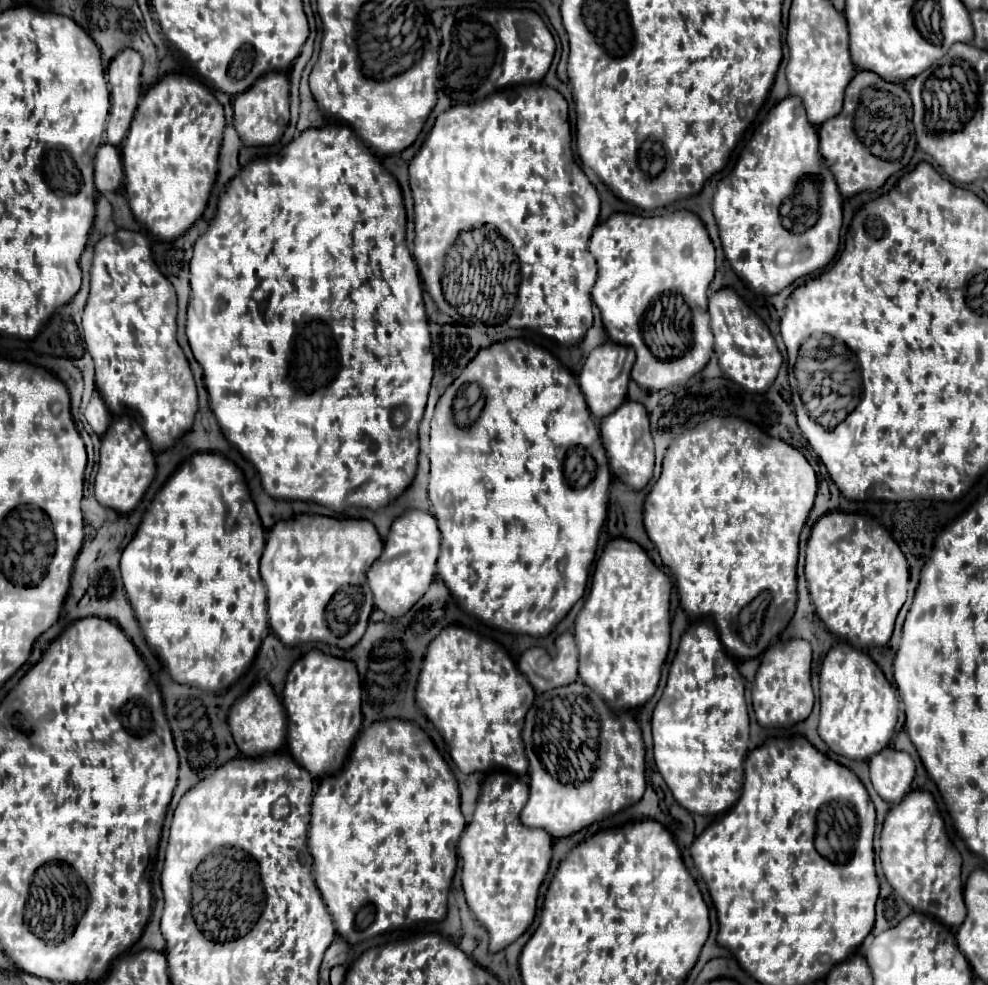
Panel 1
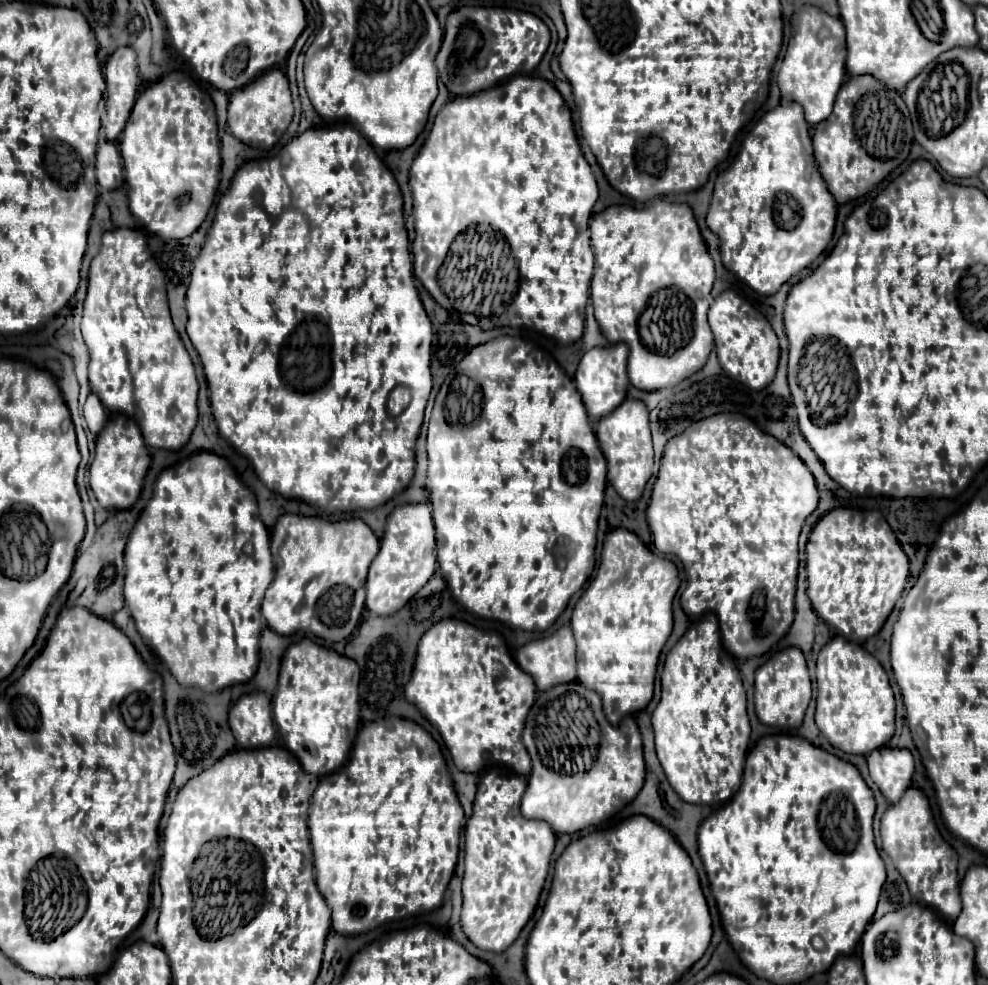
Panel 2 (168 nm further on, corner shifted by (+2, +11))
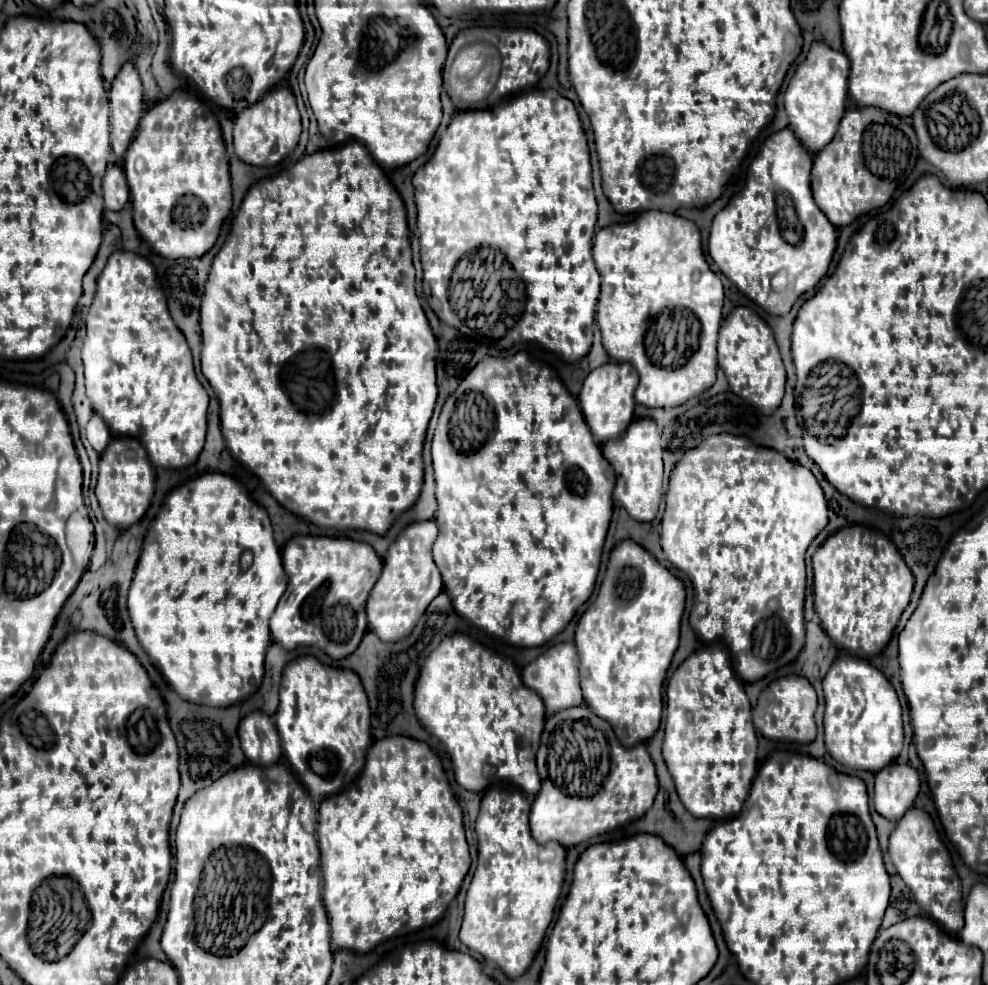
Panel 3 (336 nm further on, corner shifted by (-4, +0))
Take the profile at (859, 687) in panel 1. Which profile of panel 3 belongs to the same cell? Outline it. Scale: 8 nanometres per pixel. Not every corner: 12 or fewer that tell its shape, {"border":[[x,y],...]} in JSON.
{"border":[[865,659],[823,679],[825,747],[877,773],[903,749],[902,708]]}

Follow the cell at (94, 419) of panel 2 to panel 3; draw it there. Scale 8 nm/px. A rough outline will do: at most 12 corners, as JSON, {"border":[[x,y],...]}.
{"border":[[97,413],[87,423],[89,443],[97,453],[107,447],[111,431]]}

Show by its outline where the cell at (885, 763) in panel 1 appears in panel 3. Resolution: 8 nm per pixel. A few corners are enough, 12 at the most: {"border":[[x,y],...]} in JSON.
{"border":[[911,765],[875,773],[875,809],[899,821],[919,793]]}

